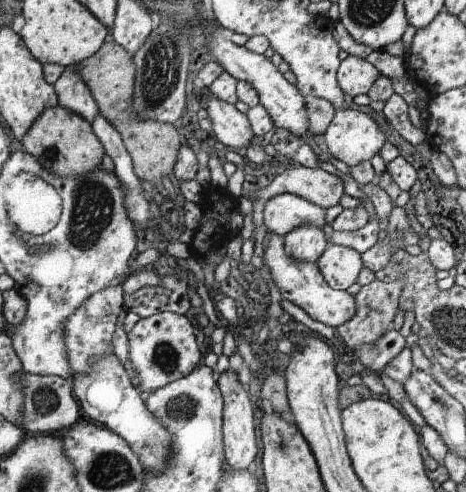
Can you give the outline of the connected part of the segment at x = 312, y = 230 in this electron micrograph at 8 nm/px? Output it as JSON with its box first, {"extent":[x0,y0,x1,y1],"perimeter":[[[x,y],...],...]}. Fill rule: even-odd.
{"extent":[284,224,327,263],"perimeter":[[[312,224],[290,230],[290,233],[284,236],[284,241],[286,254],[298,262],[317,263],[327,248],[324,230]]]}

